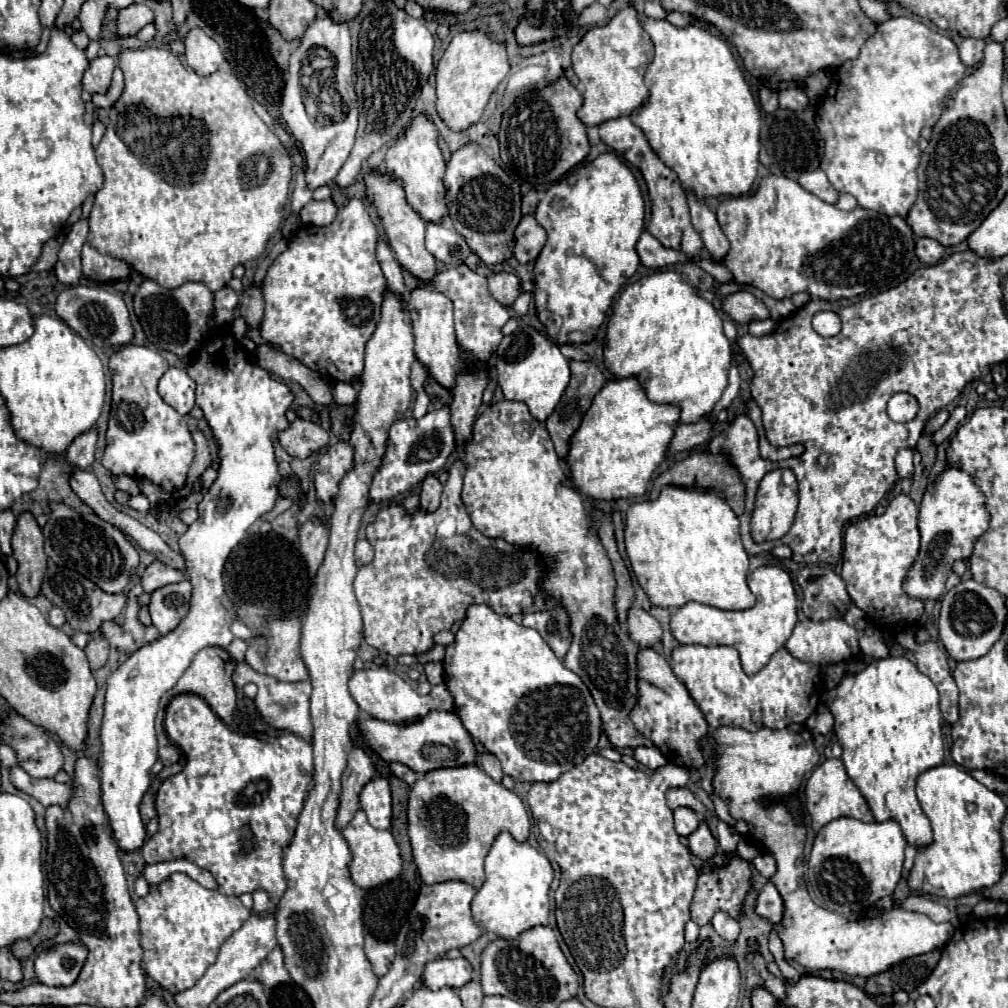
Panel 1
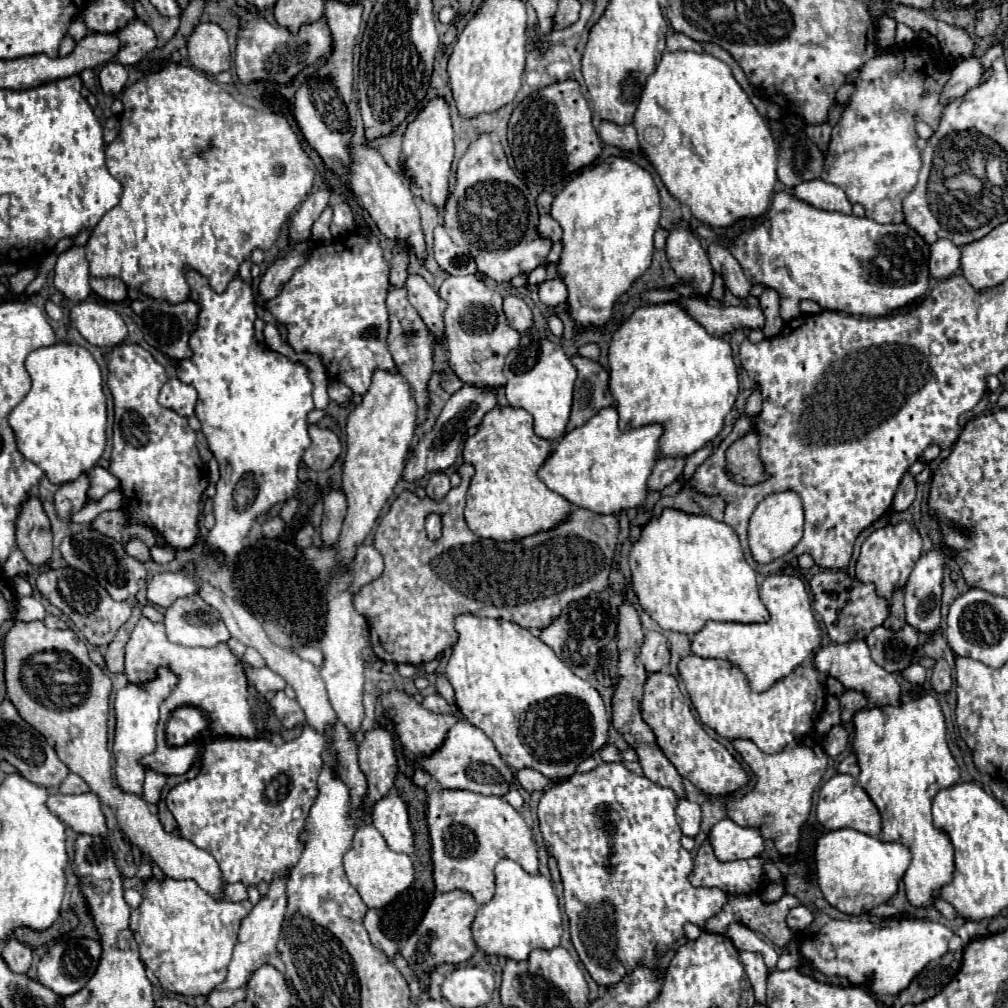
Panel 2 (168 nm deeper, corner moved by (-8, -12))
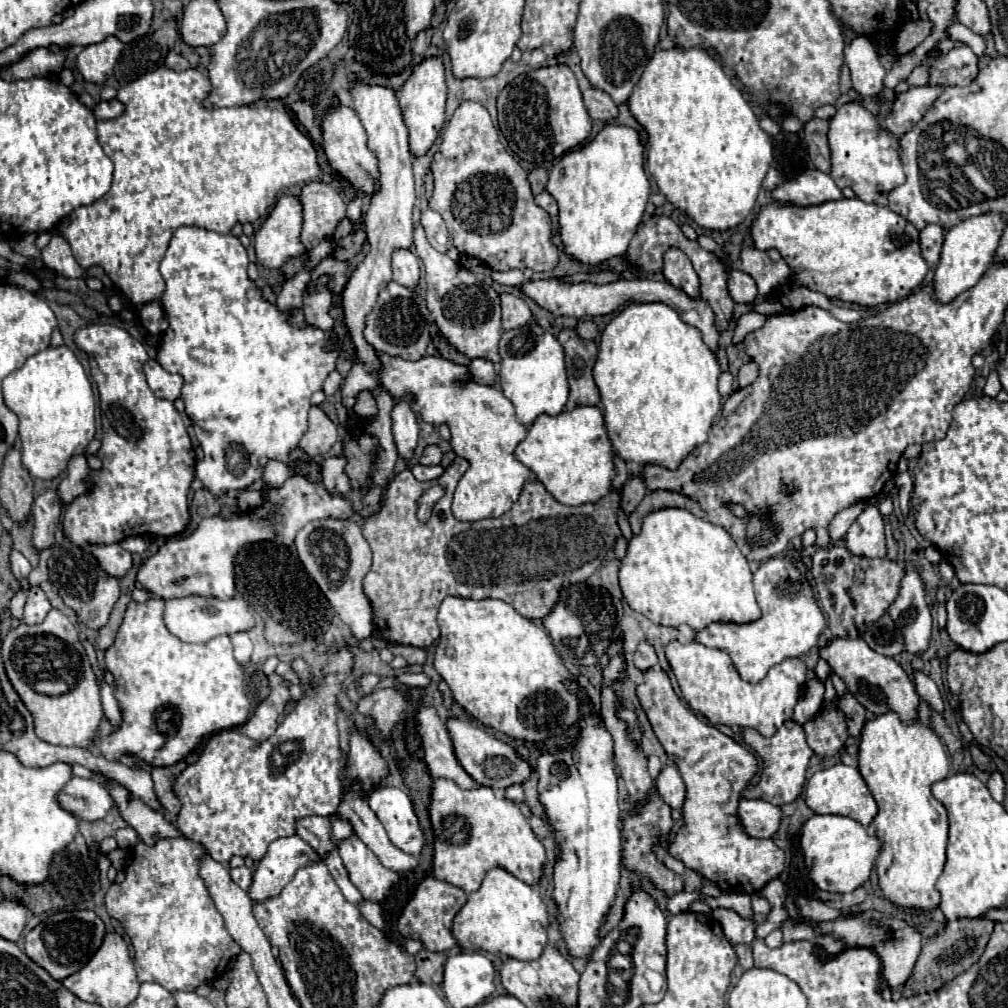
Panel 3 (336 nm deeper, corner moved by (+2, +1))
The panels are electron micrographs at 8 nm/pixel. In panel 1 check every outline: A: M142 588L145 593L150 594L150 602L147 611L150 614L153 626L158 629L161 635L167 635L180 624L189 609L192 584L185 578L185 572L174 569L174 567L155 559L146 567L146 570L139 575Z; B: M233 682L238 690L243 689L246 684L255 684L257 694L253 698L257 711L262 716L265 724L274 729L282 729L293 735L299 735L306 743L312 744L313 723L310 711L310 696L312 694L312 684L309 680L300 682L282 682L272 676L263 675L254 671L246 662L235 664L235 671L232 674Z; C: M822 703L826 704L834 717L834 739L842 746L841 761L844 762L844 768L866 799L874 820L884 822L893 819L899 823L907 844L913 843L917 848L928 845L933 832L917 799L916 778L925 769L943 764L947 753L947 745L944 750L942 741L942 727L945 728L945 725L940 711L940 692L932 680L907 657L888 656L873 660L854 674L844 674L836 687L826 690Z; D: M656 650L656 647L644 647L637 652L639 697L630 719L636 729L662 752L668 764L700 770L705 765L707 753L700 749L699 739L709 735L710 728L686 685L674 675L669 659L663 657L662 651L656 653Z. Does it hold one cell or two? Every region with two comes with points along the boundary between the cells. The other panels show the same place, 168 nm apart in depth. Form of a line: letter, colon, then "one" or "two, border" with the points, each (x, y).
A: two, border (185, 579), (160, 586), (150, 594)
B: one
C: one
D: one

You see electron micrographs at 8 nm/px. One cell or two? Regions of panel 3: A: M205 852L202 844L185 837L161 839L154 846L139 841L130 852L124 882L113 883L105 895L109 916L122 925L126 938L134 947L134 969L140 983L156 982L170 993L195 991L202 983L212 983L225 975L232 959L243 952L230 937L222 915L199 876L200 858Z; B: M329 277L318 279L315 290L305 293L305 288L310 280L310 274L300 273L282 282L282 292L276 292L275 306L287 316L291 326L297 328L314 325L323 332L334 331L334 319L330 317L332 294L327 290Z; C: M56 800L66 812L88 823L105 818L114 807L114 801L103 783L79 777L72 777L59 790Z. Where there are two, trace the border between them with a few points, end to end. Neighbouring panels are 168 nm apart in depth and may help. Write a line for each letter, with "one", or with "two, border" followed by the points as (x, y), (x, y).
A: one
B: two, border (305, 293), (302, 298), (302, 313), (309, 324)
C: one

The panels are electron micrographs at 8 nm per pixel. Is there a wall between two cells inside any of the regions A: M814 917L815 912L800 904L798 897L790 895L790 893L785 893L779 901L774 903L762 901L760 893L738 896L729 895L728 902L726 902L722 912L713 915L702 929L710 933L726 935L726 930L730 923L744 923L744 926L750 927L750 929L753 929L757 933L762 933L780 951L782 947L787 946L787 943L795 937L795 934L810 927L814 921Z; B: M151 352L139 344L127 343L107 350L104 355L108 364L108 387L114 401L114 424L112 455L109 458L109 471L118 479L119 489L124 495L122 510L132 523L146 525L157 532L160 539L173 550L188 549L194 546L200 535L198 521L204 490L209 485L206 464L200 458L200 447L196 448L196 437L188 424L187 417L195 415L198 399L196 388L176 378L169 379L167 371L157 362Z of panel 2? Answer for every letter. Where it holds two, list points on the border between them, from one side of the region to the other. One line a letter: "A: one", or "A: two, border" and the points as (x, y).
A: two, border (801, 904), (796, 905), (785, 917), (787, 927), (794, 934)
B: two, border (168, 378), (159, 389), (157, 400), (166, 408), (170, 408), (177, 414), (186, 417)

